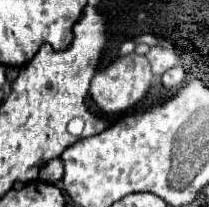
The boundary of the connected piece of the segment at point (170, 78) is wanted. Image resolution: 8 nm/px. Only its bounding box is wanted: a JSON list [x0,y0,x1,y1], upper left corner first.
[161,65,185,89]

